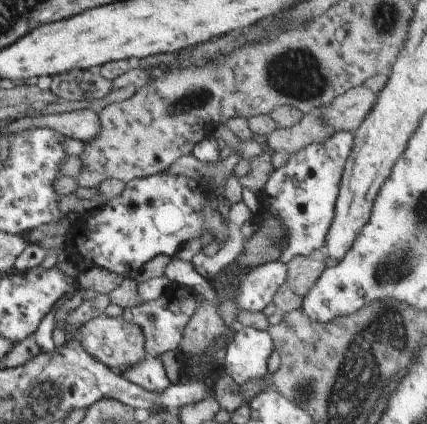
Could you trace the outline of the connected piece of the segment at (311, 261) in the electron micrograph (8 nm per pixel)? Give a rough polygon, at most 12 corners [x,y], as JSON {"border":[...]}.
{"border":[[324,251],[294,256],[287,286],[303,298],[326,269]]}

